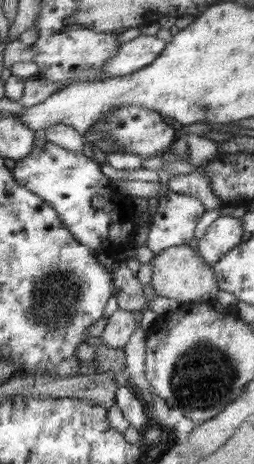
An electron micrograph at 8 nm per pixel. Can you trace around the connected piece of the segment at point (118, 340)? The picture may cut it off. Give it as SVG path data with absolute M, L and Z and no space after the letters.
M118 308L109 317L108 324L99 338L103 341L103 345L109 348L124 349L134 329L139 326L132 311Z

